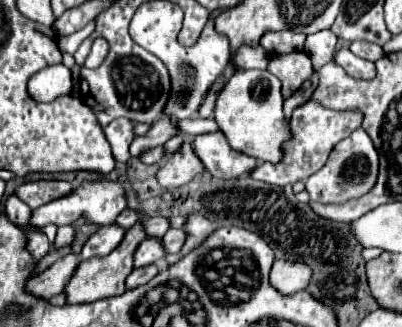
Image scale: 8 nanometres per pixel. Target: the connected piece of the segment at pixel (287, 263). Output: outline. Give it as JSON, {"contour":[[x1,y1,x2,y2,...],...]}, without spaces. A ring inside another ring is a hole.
{"contour":[[277,259,271,269,271,285,285,295,305,289,311,277,313,277,313,269,309,265,291,259]]}

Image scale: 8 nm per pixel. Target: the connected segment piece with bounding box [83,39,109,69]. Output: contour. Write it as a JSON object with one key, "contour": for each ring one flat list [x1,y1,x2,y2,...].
{"contour":[[103,39,103,42,93,43,91,53,89,53,89,57,85,59,85,65,83,65,83,67,89,67,89,69,99,67,99,63,103,63,107,51,109,51,109,44,105,39]]}

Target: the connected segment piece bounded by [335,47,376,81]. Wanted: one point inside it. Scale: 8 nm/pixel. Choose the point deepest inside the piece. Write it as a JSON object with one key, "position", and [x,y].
{"position":[358,68]}

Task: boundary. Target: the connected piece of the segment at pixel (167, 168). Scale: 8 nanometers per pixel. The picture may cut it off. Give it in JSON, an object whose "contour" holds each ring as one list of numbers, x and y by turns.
{"contour":[[185,141,157,171,157,183,165,189,175,189,189,183,197,175,201,175,201,161,197,159,191,143]]}

